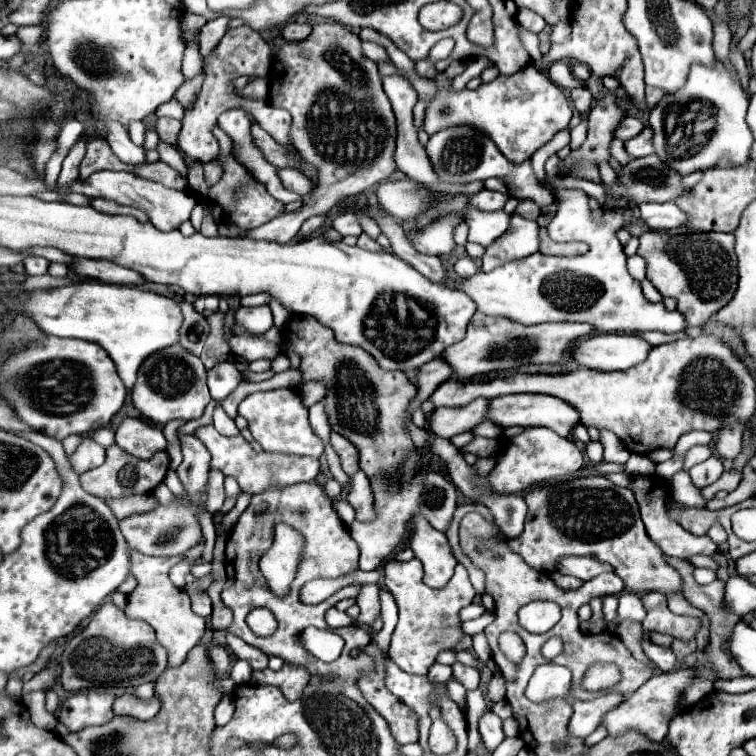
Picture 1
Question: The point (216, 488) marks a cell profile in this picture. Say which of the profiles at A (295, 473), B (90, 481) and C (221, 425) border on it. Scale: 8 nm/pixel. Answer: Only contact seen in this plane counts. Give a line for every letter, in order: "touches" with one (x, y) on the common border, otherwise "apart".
A: touches (219, 471)
B: apart
C: apart

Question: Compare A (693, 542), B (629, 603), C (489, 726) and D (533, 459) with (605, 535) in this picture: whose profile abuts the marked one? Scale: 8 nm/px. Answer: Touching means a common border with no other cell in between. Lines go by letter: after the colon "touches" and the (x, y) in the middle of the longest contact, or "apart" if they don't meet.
A: touches (643, 522)
B: touches (633, 590)
C: apart
D: touches (550, 482)

